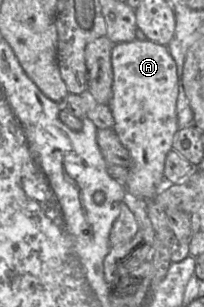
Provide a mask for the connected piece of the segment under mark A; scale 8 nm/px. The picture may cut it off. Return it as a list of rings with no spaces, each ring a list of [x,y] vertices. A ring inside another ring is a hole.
[[[134,39],[114,44],[112,97],[108,104],[114,119],[113,130],[128,150],[130,166],[124,183],[128,193],[146,201],[153,199],[164,177],[164,165],[178,128],[177,66],[167,46],[149,39]]]

